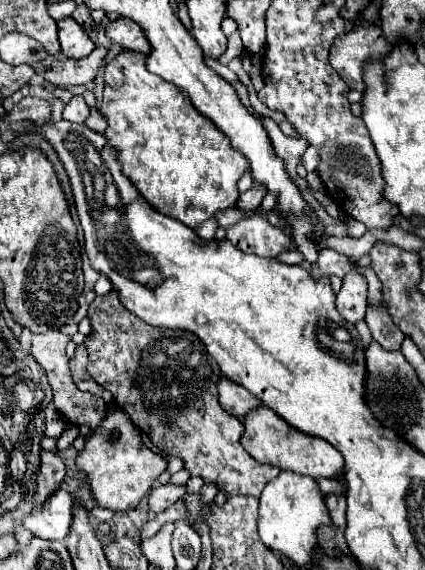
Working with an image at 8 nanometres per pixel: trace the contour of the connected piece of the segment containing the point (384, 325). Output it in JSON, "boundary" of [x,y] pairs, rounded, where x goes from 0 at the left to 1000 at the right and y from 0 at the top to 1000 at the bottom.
{"boundary":[[[840,470],[868,495],[868,537],[864,537],[864,568],[878,593],[913,616],[936,616],[953,588],[925,565],[915,565],[915,551],[906,551],[906,537],[896,537],[896,495],[878,474]]]}

